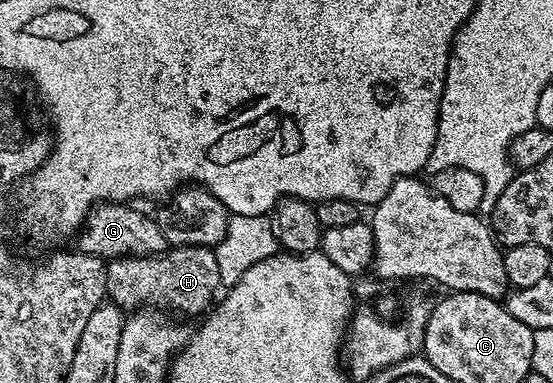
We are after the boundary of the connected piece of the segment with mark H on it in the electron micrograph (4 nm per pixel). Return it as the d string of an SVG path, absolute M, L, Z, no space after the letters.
M170 246L161 255L110 259L105 264L105 272L108 302L122 309L145 309L152 305L157 309L178 311L181 315L201 317L214 306L223 287L219 261L215 261L212 247Z

